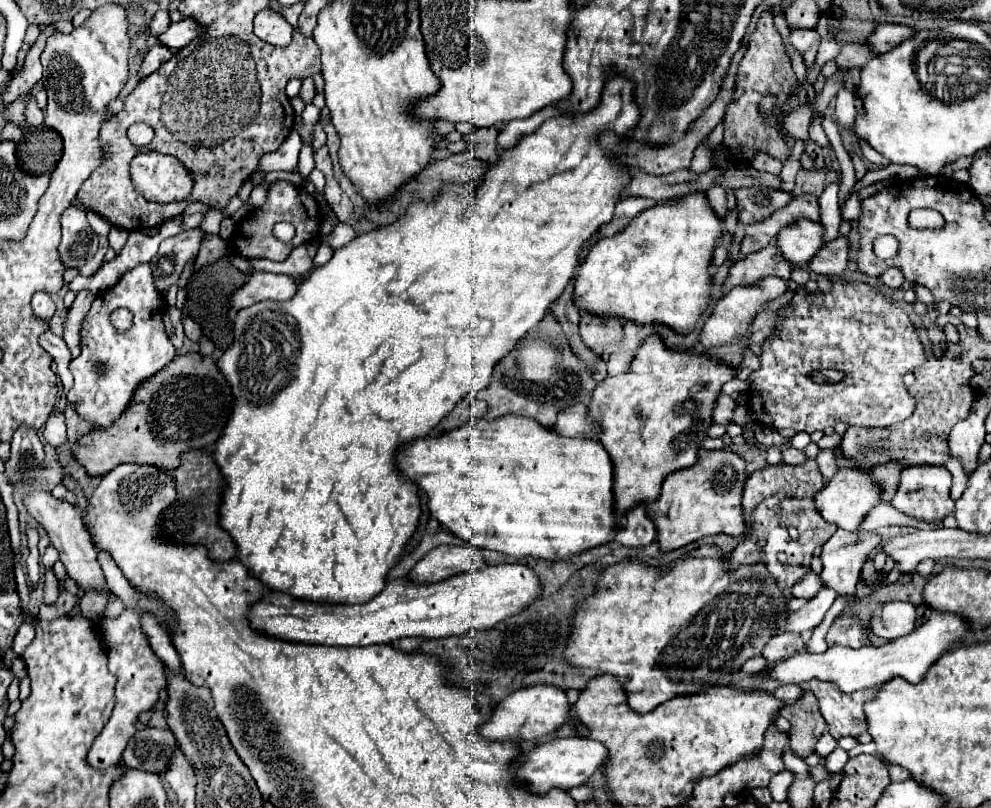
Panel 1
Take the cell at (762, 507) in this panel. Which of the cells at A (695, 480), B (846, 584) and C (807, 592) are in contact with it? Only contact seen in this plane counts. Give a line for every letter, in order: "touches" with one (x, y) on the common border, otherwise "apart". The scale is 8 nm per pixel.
A: touches (742, 507)
B: touches (828, 539)
C: touches (797, 581)

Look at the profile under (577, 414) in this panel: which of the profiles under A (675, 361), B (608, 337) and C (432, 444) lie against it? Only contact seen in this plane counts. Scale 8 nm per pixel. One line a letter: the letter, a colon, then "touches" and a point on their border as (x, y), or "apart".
A: touches (591, 422)
B: apart
C: touches (572, 437)

